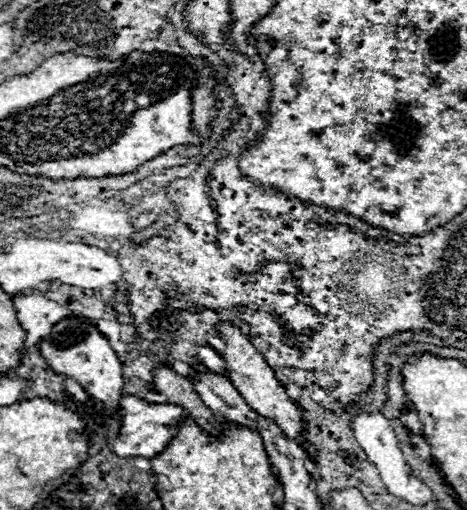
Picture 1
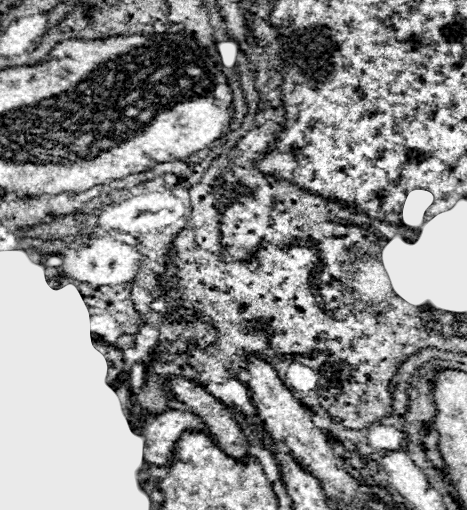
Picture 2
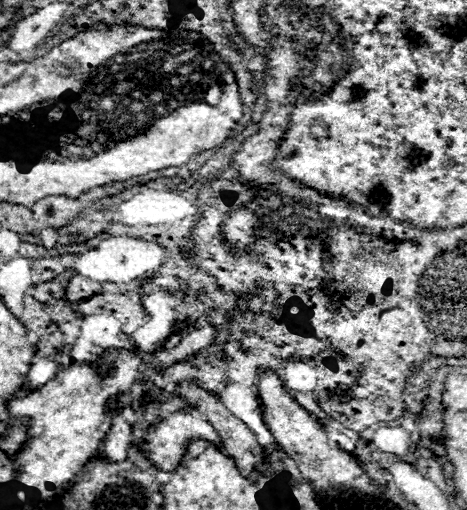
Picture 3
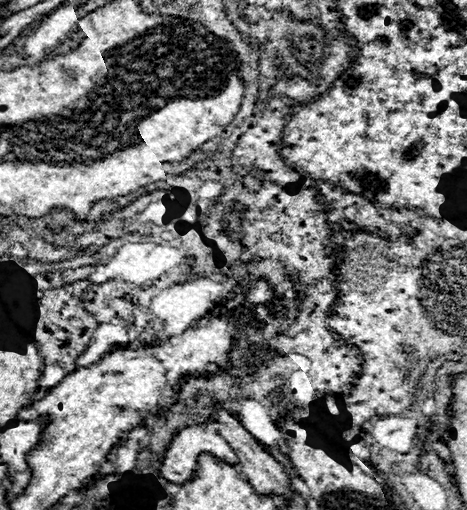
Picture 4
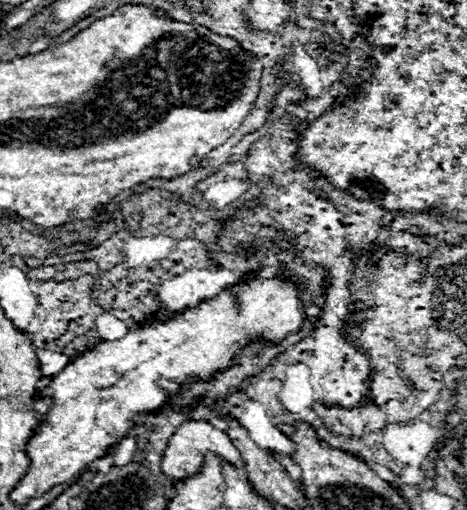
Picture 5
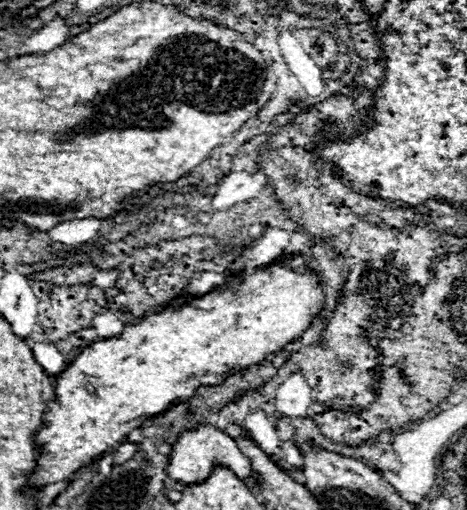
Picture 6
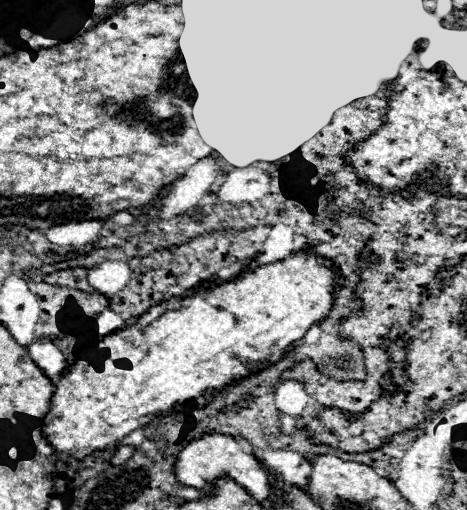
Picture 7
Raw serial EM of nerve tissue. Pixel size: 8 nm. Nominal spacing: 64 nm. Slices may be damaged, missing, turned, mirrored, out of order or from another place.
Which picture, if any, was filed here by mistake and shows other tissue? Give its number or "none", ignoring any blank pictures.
none

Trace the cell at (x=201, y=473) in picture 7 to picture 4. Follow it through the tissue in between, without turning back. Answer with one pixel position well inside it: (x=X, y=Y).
(x=179, y=464)

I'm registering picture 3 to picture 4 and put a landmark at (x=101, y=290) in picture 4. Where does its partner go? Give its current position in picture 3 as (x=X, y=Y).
(x=96, y=282)

